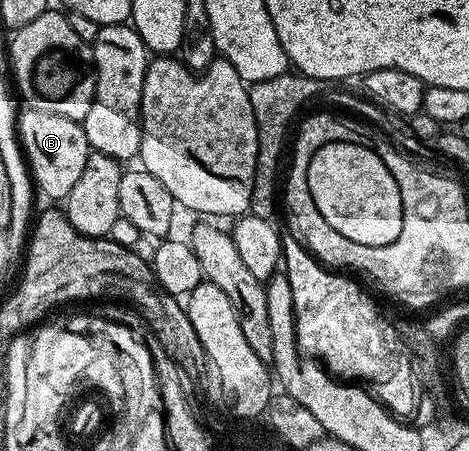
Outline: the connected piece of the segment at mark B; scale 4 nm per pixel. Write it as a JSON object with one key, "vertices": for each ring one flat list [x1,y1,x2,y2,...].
{"vertices":[[32,109,22,110,19,115,19,142,31,172,36,190,49,199,64,201,75,189,75,181,83,174,83,165,91,150,84,126,67,117,55,117,55,113,43,113]]}

